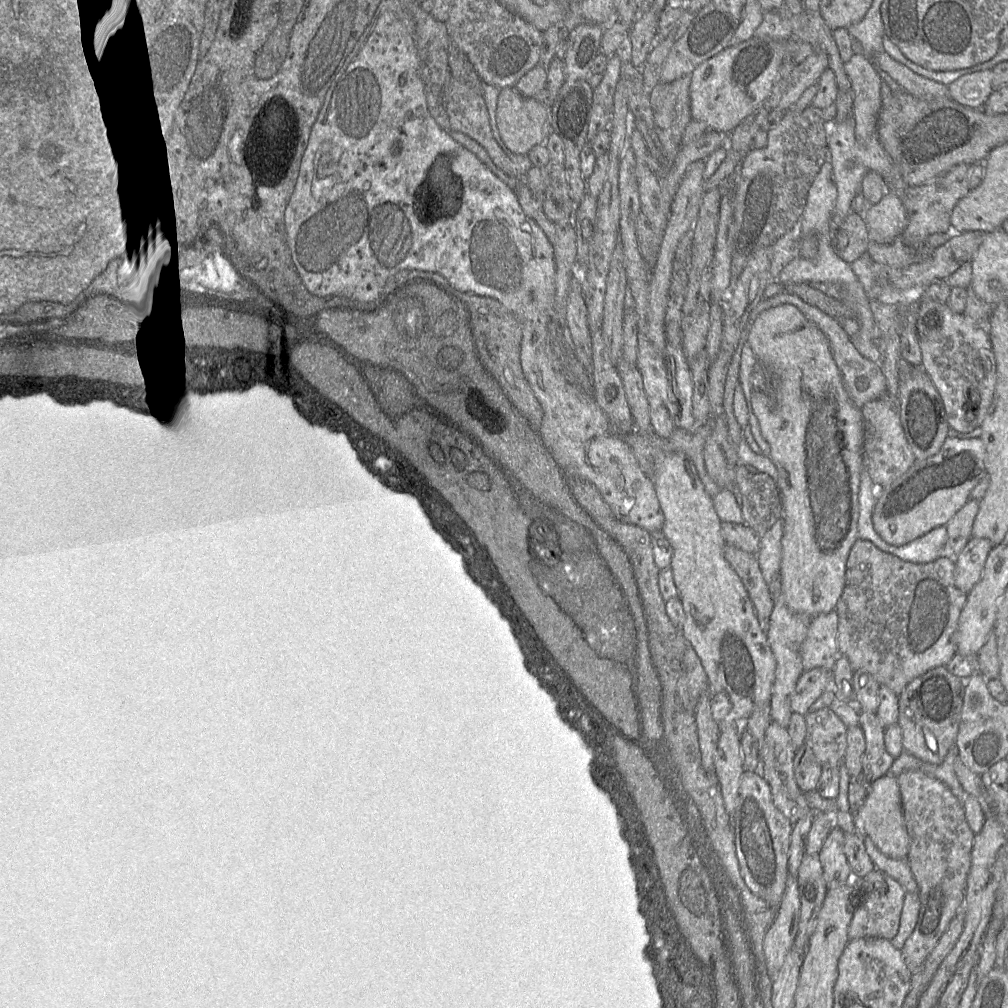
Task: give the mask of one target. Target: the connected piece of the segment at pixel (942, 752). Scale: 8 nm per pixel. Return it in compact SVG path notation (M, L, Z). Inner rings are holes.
M946 666L930 669L906 685L899 697L898 724L902 730L903 749L914 757L931 764L941 764L949 749L956 744L965 691L965 681L951 674Z

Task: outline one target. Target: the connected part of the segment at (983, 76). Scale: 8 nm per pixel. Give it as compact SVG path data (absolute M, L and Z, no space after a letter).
M992 69L968 73L946 86L956 102L972 108L982 108L994 90Z

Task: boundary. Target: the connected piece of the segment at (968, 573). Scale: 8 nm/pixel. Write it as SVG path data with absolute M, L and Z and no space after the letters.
M971 537L964 549L954 558L954 580L958 589L967 595L981 578L993 544L985 538Z

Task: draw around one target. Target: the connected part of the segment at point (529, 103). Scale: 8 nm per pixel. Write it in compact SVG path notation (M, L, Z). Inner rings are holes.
M514 87L500 90L496 111L497 126L505 146L513 153L527 155L536 145L544 144L552 133L550 109L532 97L525 97Z

